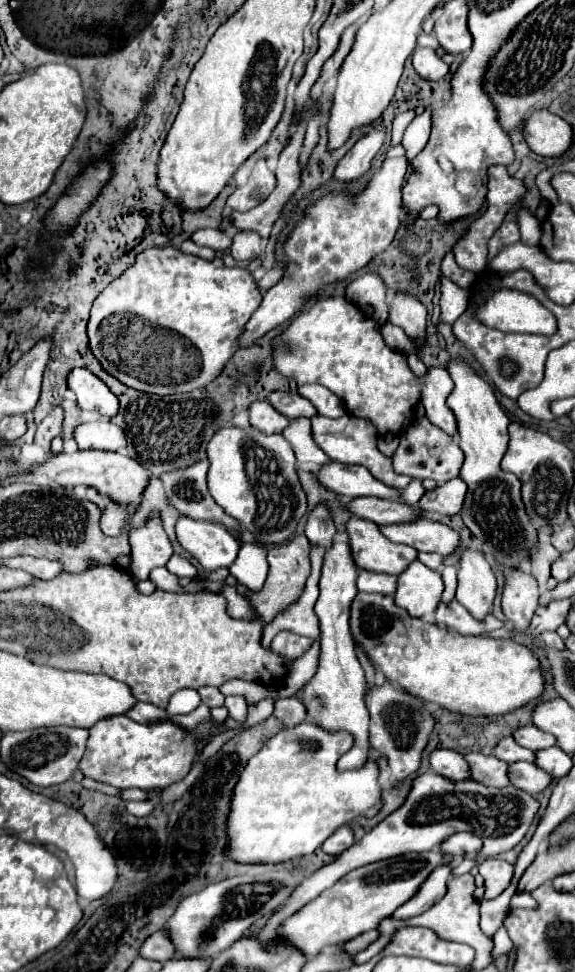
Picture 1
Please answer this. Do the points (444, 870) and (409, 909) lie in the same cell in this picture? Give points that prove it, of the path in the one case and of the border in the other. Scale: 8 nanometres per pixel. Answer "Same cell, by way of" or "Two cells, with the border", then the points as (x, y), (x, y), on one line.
Same cell, by way of (430, 892)

